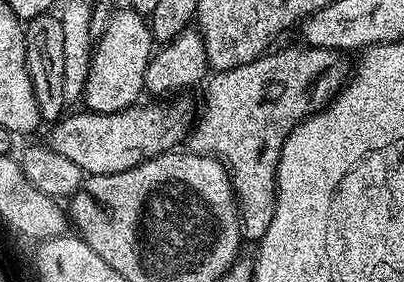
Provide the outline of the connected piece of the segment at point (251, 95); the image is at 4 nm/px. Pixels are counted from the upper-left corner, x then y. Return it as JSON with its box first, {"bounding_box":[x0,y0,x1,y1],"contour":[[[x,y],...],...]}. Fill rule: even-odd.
{"bounding_box":[186,44,350,240],"contour":[[[303,44],[275,50],[261,54],[250,64],[215,71],[203,87],[204,107],[201,110],[199,107],[198,117],[186,138],[186,146],[191,153],[217,158],[227,168],[228,175],[232,177],[232,191],[236,193],[240,207],[241,235],[252,240],[260,239],[266,228],[270,228],[270,220],[274,220],[276,169],[282,156],[282,144],[286,144],[290,132],[299,122],[324,109],[344,89],[350,77],[350,62],[348,66],[344,59],[347,57],[341,51]]]}

